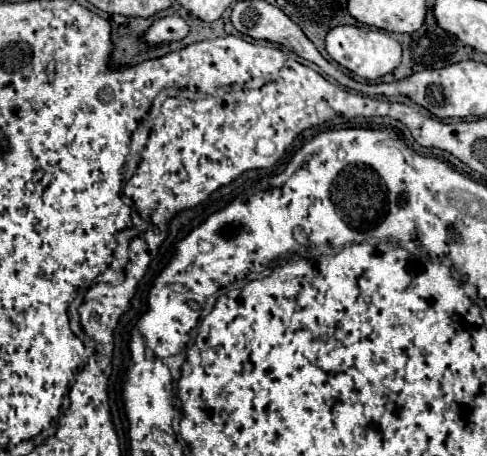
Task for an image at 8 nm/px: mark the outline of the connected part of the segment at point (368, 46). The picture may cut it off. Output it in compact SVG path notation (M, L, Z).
M354 25L334 27L326 35L326 51L342 67L346 67L348 71L352 71L354 75L364 77L364 79L378 79L378 77L394 71L400 65L400 57L402 57L400 43L394 41L388 33L384 33L380 29L354 27Z

